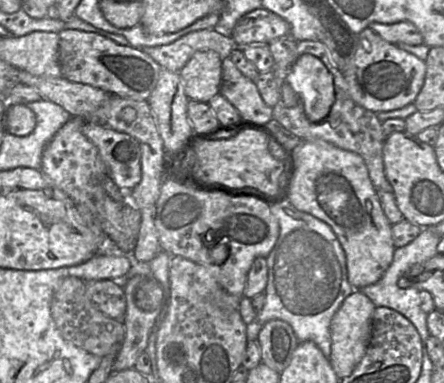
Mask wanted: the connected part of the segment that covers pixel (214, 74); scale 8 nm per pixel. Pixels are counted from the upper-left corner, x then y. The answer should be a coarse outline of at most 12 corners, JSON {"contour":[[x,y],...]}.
{"contour":[[193,54],[179,74],[189,100],[208,103],[220,91],[222,60]]}

